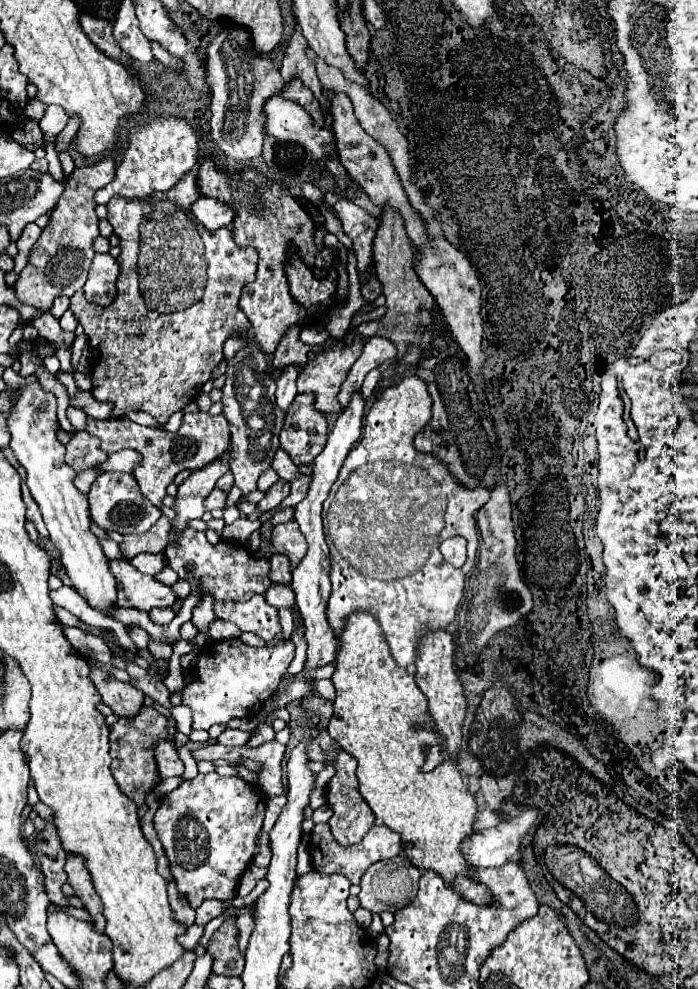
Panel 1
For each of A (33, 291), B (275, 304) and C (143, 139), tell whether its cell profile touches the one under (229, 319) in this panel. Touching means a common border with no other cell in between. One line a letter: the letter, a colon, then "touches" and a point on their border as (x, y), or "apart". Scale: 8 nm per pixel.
A: touches (75, 292)
B: touches (255, 274)
C: touches (126, 197)

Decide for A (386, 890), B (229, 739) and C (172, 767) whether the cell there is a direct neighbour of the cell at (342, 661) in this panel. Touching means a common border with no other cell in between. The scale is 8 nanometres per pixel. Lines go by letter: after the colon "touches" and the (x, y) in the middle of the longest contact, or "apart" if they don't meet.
A: touches (411, 862)
B: apart
C: apart

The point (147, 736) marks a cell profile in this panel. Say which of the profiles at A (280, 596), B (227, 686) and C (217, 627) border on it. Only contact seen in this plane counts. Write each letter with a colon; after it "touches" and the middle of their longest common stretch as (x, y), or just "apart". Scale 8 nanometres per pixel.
A: apart
B: apart
C: apart

